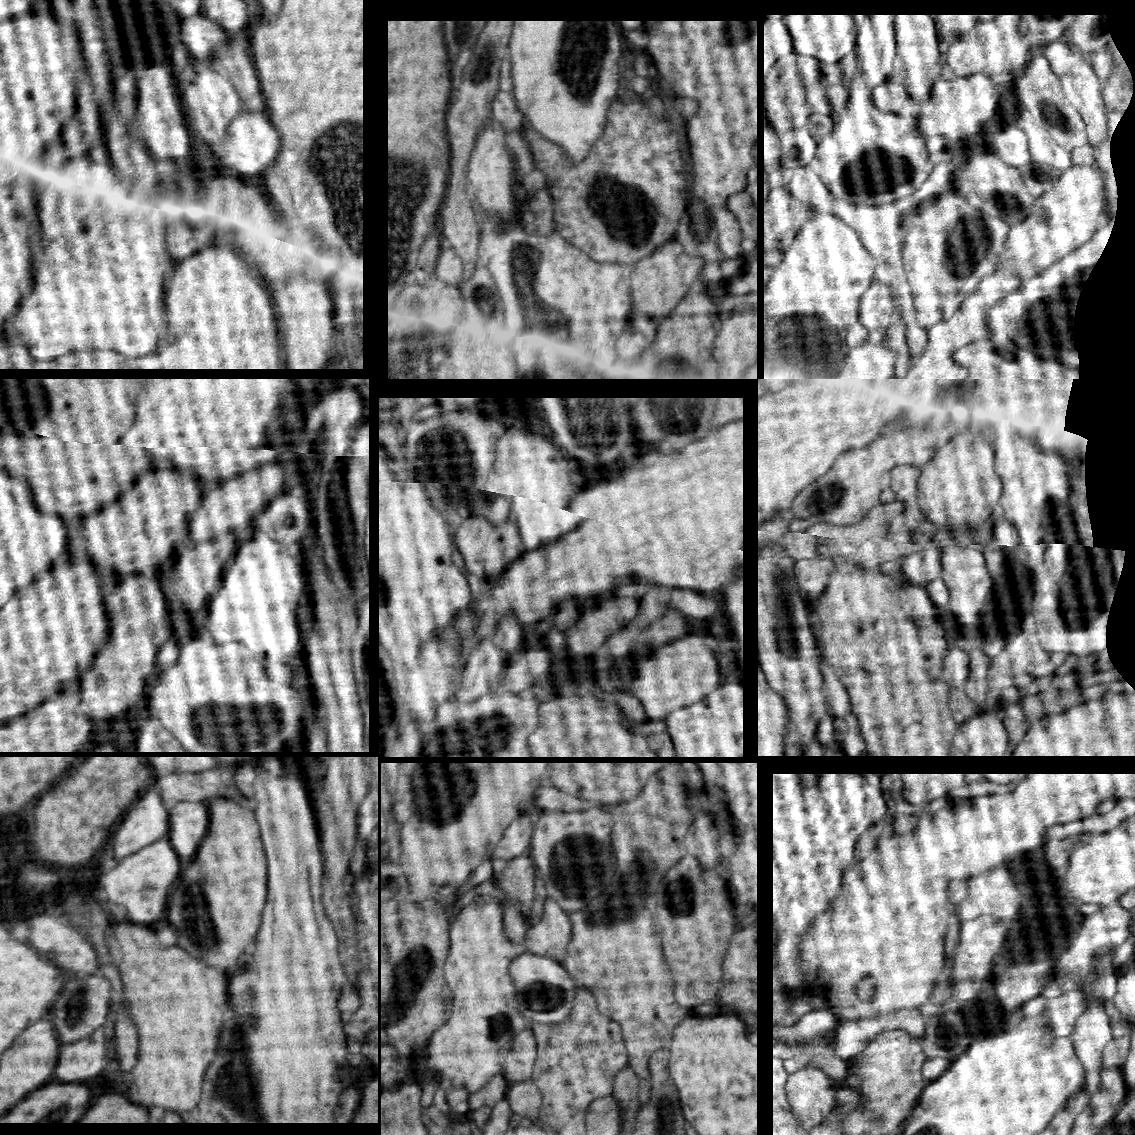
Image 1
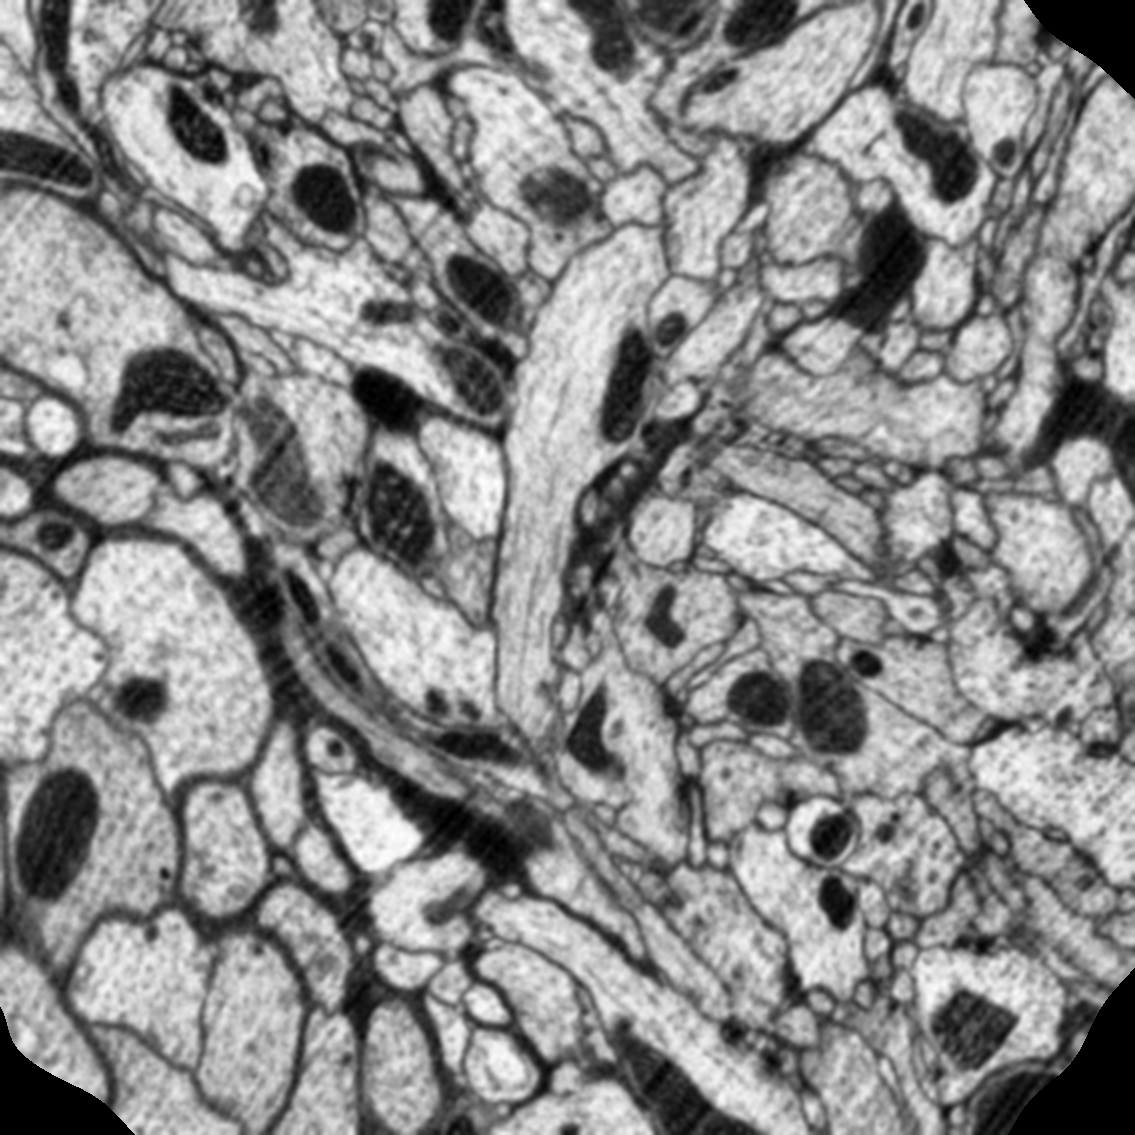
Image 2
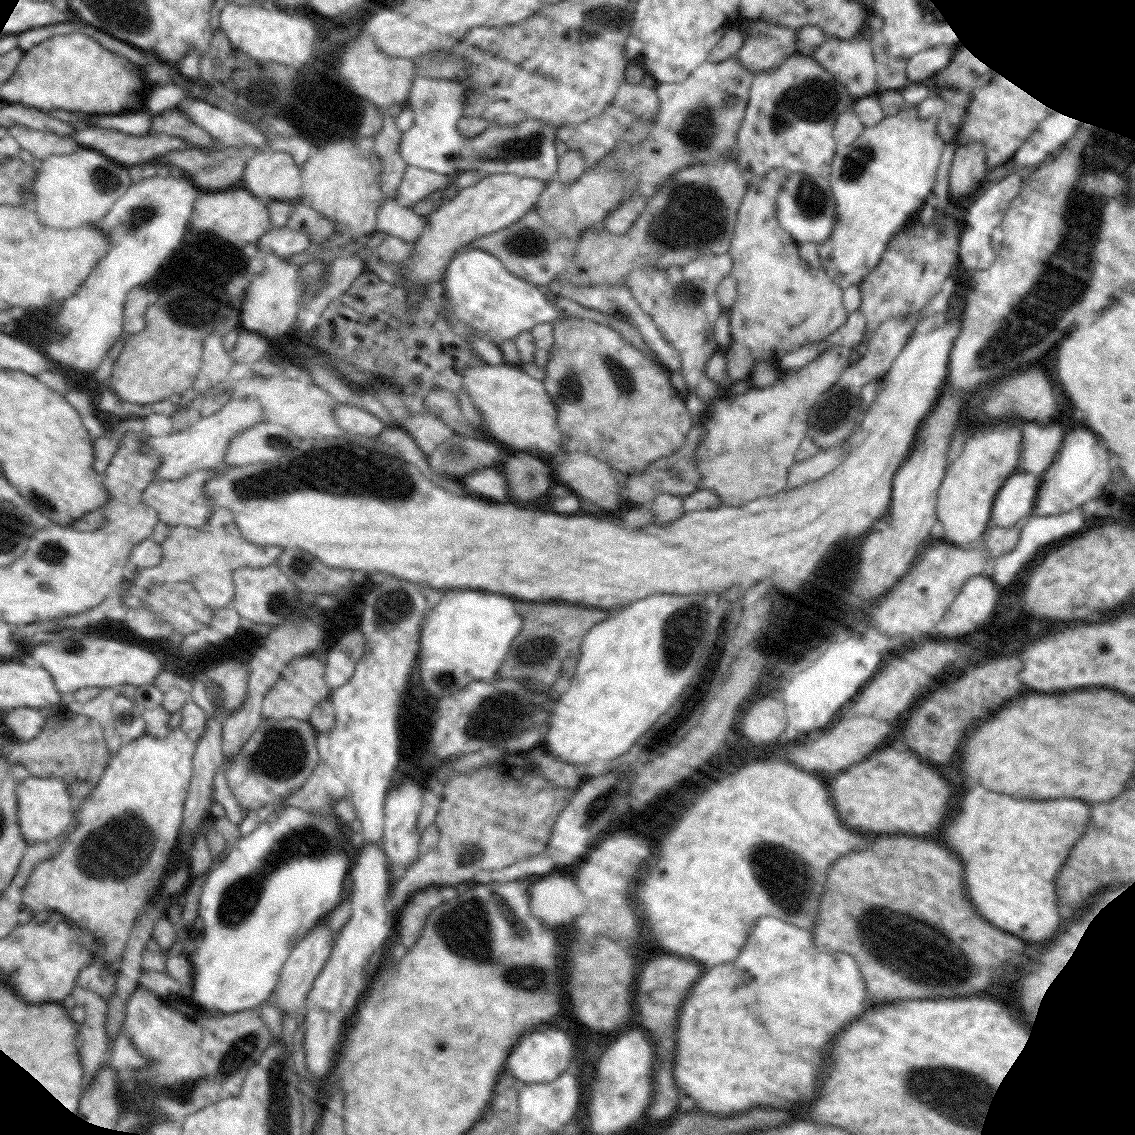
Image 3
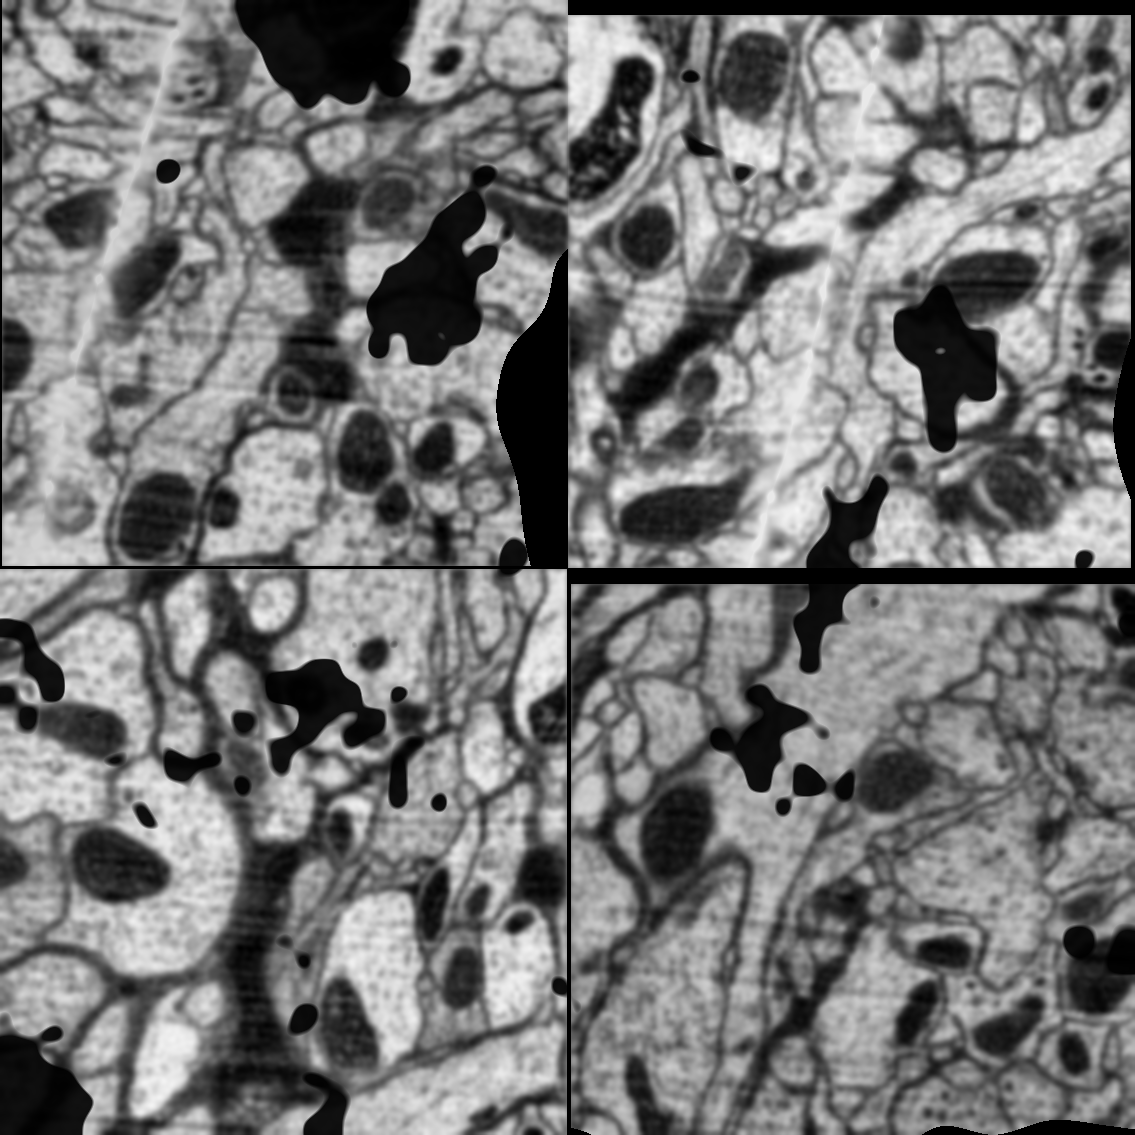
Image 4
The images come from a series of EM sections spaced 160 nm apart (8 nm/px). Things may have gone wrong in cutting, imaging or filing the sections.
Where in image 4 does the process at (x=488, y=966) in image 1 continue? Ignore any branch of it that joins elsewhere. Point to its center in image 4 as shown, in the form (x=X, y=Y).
(x=878, y=1011)

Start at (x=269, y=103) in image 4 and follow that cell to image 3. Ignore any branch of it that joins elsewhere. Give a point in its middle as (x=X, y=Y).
(x=283, y=241)

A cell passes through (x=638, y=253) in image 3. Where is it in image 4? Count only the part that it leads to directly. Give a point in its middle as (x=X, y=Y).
(x=1089, y=903)

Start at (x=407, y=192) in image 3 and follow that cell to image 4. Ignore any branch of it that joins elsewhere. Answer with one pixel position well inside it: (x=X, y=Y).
(x=189, y=211)

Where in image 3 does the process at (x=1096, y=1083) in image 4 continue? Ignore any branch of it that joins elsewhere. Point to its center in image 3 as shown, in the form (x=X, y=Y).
(x=766, y=45)

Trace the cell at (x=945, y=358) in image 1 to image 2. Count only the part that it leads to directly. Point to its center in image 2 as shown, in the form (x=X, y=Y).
(x=707, y=206)

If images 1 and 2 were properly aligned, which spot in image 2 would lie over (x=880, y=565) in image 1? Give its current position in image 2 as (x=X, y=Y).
(x=740, y=339)

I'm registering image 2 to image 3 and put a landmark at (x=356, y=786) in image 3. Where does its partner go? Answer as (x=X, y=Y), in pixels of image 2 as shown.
(x=317, y=300)

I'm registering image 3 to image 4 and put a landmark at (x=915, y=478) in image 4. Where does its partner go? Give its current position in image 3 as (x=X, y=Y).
(x=121, y=382)

